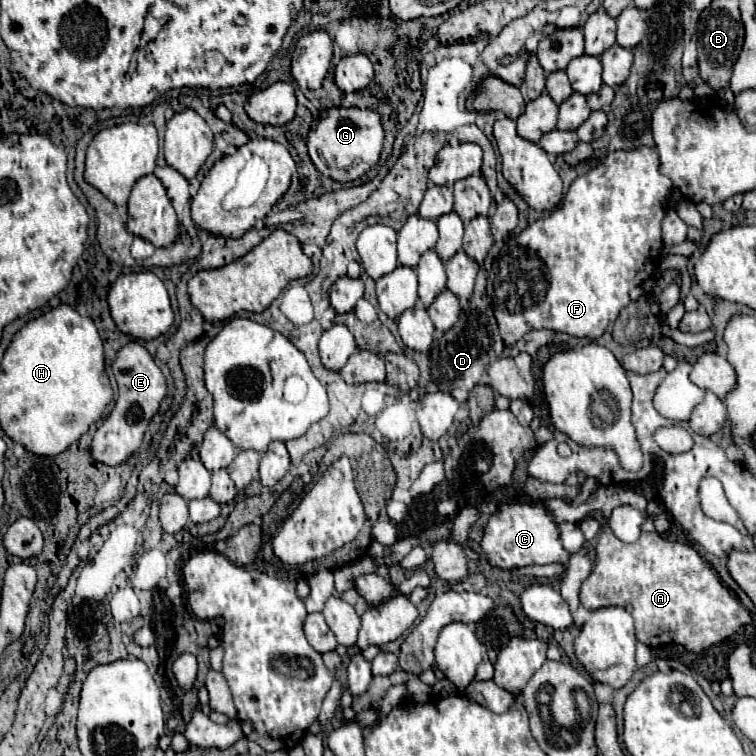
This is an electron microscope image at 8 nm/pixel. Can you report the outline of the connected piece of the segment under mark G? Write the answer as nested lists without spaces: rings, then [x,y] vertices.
[[[332,107],[322,113],[320,121],[308,133],[308,153],[316,169],[338,181],[350,183],[366,175],[380,159],[384,147],[384,127],[378,111],[358,109],[358,107]]]

